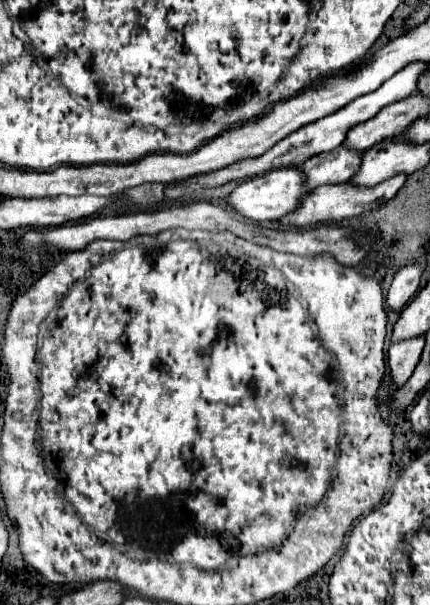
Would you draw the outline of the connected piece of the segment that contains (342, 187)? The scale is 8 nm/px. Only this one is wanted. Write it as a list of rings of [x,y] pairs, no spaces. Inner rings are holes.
[[[394,175],[392,179],[386,179],[384,183],[378,183],[376,187],[352,187],[352,183],[348,183],[348,181],[336,183],[336,185],[318,187],[316,191],[312,191],[312,193],[300,203],[300,207],[298,207],[294,213],[282,217],[280,223],[284,223],[284,225],[294,225],[294,227],[310,227],[310,225],[318,225],[318,223],[332,223],[332,221],[338,223],[338,221],[356,217],[356,215],[368,211],[370,207],[392,199],[392,197],[400,191],[400,187],[406,183],[406,177],[408,177],[408,175]]]

